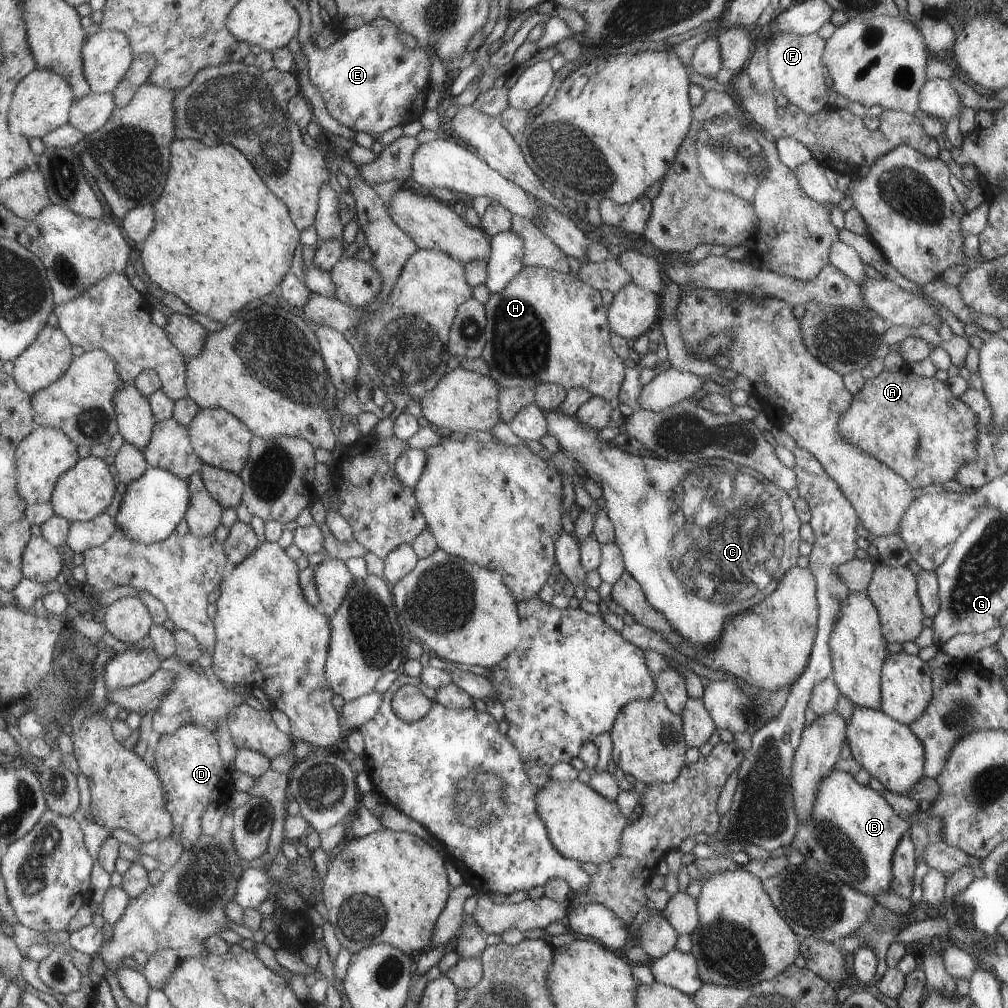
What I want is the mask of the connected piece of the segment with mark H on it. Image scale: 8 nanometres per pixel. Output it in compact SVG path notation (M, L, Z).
M524 267L498 294L489 296L487 311L487 344L482 354L490 368L490 377L500 386L532 389L540 383L558 384L570 390L584 386L592 397L600 396L616 407L622 376L626 372L622 360L610 344L610 330L600 292L582 282L571 272L561 273L546 267Z

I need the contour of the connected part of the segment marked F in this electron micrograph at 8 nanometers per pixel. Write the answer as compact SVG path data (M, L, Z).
M786 32L767 41L767 64L775 91L779 91L791 104L807 114L823 110L828 102L828 86L822 66L822 52L825 52L826 42L817 33L798 35Z

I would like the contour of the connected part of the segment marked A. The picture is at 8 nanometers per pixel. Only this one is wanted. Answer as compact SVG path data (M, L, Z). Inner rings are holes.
M883 371L878 376L866 379L862 389L856 394L855 400L851 402L851 408L844 413L843 418L839 422L840 431L843 432L844 438L848 442L852 442L852 446L858 446L860 450L864 450L866 454L872 454L874 458L878 458L880 462L887 463L896 474L903 475L910 483L912 488L926 488L930 484L944 484L947 480L954 479L956 468L962 468L964 464L975 461L979 457L978 451L978 423L976 422L975 411L971 409L961 398L956 398L950 388L944 384L944 381L936 379L936 377L925 378L915 373Z

